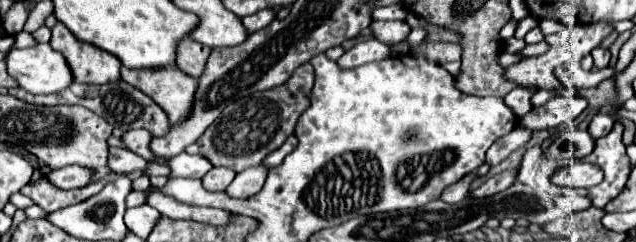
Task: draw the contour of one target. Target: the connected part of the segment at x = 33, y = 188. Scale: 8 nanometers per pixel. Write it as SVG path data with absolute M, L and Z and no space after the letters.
M110 172L110 176L106 180L102 180L102 184L88 184L84 188L78 188L74 192L62 192L60 188L54 188L52 184L46 184L46 178L42 178L38 184L28 184L26 188L22 188L22 194L30 196L40 208L54 212L66 206L74 206L80 204L84 200L88 200L90 196L98 194L102 186L106 186L110 180L116 180L116 174Z

